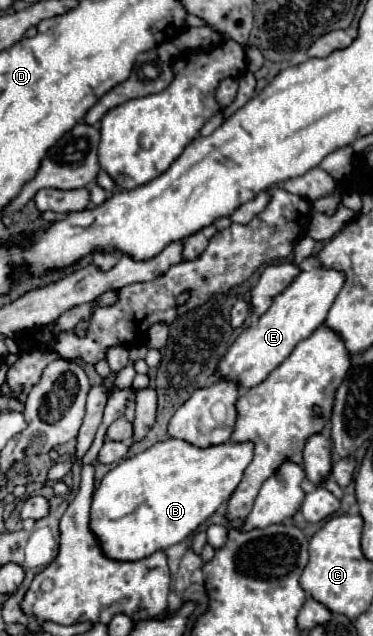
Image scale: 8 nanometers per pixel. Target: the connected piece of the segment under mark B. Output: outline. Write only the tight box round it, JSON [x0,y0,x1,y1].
[91,437,253,561]

